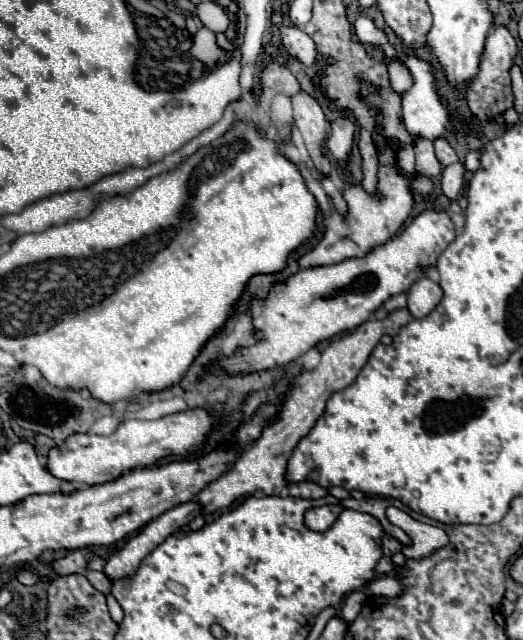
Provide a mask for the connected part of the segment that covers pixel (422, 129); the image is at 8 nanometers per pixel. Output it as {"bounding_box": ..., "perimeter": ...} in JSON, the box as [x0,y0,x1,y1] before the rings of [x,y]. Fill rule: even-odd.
{"bounding_box":[403,53,451,139],"perimeter":[[[407,53],[403,59],[405,59],[405,65],[409,67],[409,71],[415,79],[413,87],[403,95],[403,125],[405,125],[407,133],[413,137],[421,135],[427,139],[437,139],[451,129],[451,119],[449,119],[449,113],[435,91],[435,77],[433,77],[431,65],[421,61],[415,53]]]}

